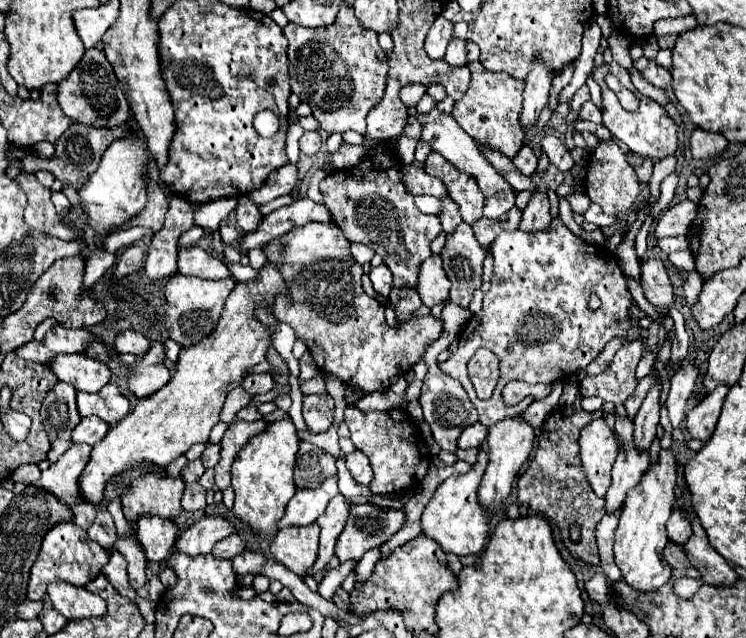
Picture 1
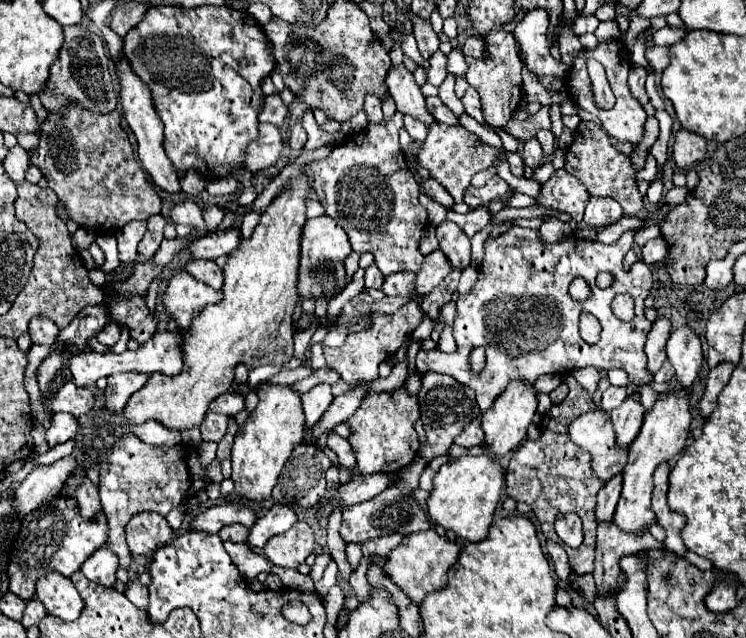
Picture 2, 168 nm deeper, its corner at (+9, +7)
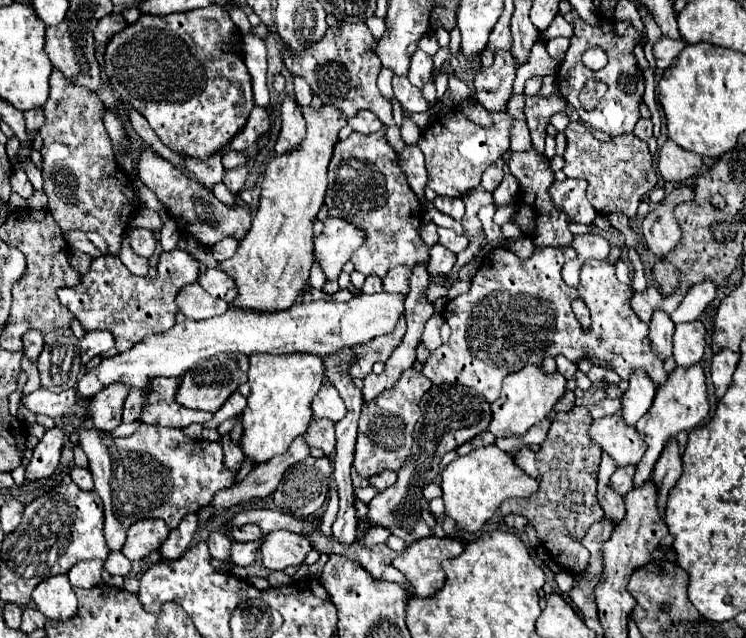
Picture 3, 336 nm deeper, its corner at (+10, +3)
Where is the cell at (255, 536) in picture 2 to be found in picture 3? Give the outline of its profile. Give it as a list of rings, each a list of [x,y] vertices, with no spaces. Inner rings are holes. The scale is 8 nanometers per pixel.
[[[266,534],[258,542],[234,542],[232,550],[230,550],[232,562],[236,566],[248,566],[248,564],[252,564],[254,558],[256,558],[256,552],[260,550],[260,546],[264,542],[264,538],[266,538]]]

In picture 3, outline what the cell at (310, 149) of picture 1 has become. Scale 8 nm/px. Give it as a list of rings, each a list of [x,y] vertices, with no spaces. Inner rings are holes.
[[[284,98],[280,110],[282,110],[282,130],[274,150],[278,154],[286,154],[286,150],[298,146],[298,142],[302,142],[302,138],[306,136],[306,120],[302,118],[300,106],[292,98]]]

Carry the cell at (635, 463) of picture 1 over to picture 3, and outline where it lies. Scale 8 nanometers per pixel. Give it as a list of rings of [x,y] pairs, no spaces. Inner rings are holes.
[[[636,370],[630,376],[630,386],[622,396],[622,420],[628,426],[636,426],[636,422],[648,412],[652,406],[656,388],[646,372]]]

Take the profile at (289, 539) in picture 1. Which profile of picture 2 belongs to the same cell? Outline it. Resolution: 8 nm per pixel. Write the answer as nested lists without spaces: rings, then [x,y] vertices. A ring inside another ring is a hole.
[[[295,522],[287,532],[271,538],[263,552],[275,566],[297,568],[313,552],[313,546],[315,536],[311,526],[307,522]]]

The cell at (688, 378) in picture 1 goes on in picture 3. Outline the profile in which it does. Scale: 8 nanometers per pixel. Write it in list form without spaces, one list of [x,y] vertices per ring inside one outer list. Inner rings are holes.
[[[694,320],[694,322],[686,322],[686,324],[678,324],[676,332],[674,332],[674,360],[678,366],[682,368],[690,368],[694,364],[698,364],[704,356],[704,326],[702,322]]]

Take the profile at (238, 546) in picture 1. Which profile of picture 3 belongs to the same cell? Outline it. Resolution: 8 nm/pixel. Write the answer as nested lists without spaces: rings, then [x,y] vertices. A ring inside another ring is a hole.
[[[244,524],[244,526],[232,528],[230,534],[236,542],[250,542],[250,540],[258,540],[262,536],[262,530],[256,524]]]

